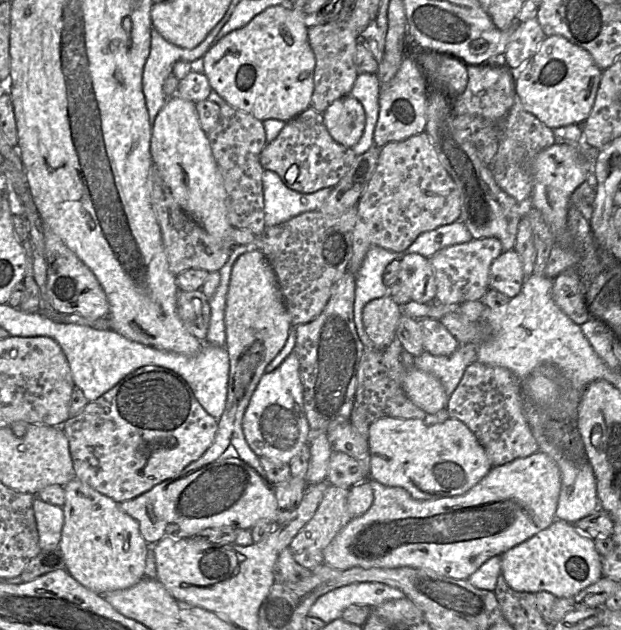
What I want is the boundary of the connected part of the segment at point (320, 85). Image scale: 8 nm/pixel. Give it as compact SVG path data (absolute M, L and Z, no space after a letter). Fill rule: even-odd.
M347 20L332 21L308 28L309 44L315 54L314 90L310 107L323 113L334 101L350 95L359 75L355 65L357 33L350 29Z

